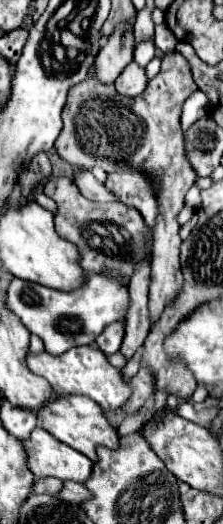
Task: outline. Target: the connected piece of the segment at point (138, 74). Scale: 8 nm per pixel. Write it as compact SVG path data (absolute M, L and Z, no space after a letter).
M129 63L125 67L125 71L115 79L115 89L119 95L125 97L137 97L145 91L147 87L147 77L145 77L145 69L139 67L137 63Z

